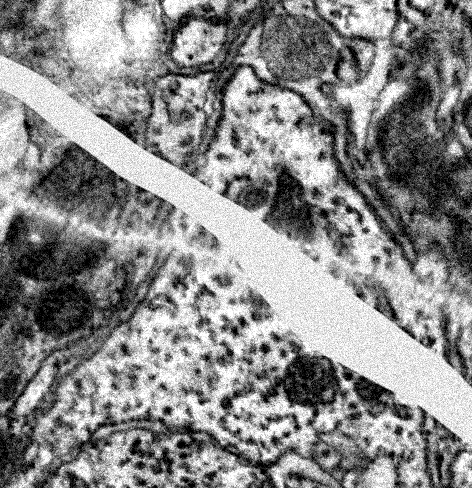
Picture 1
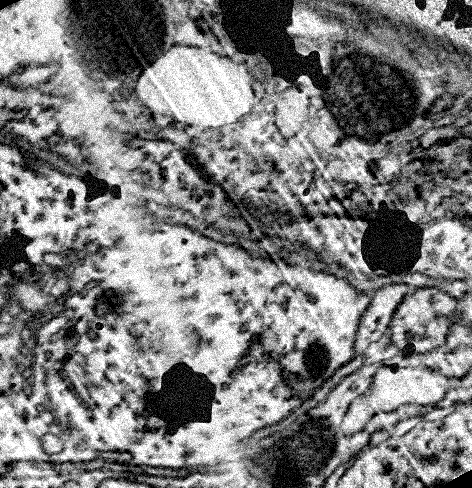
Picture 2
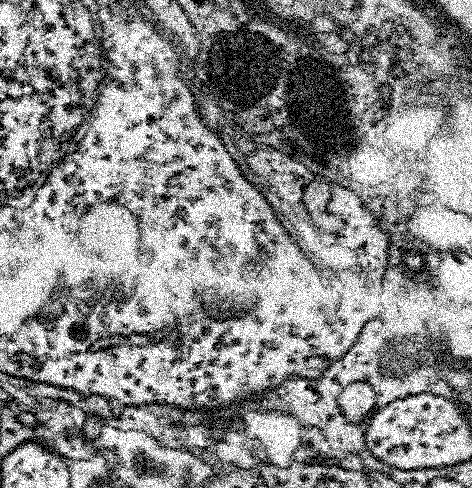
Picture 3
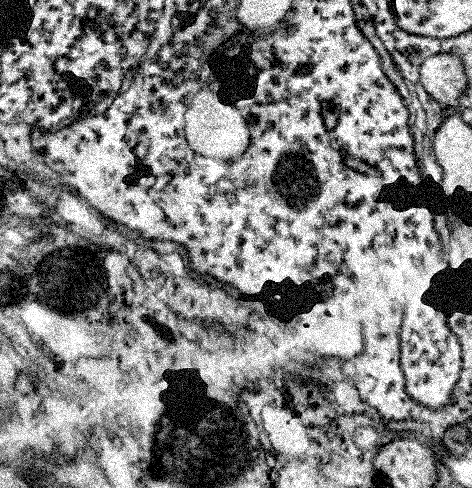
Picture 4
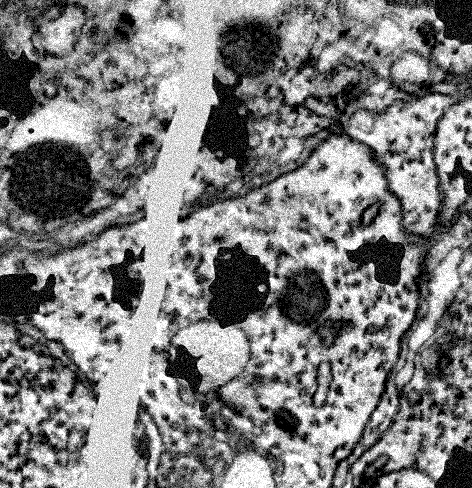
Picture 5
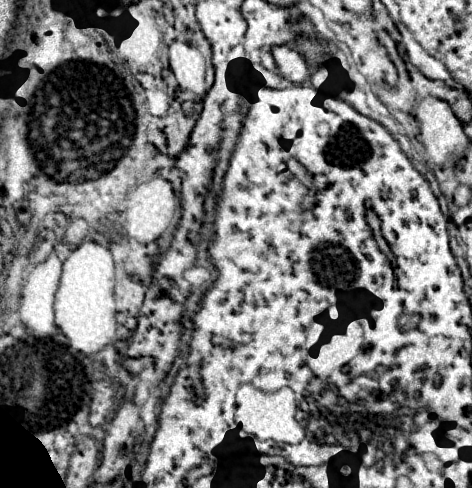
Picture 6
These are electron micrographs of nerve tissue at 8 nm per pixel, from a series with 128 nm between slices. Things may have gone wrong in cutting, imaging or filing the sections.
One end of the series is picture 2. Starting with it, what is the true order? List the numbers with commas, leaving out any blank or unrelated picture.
2, 6, 4, 5, 3, 1

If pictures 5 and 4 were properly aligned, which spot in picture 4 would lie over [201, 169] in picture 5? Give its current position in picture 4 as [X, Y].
[186, 310]

